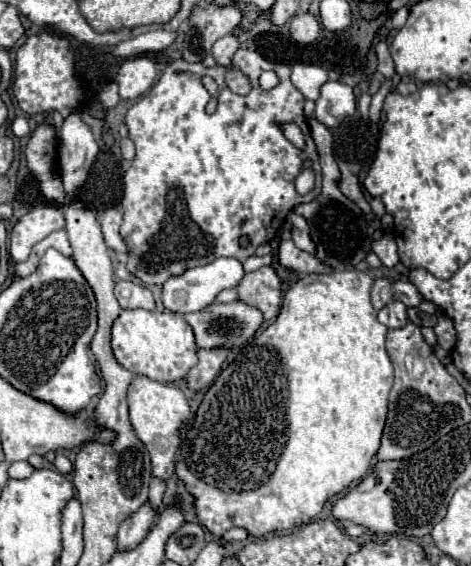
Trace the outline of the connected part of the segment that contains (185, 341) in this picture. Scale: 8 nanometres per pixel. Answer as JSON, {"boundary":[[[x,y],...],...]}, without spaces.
{"boundary":[[[124,309],[112,325],[112,353],[116,361],[134,375],[146,375],[160,383],[174,383],[184,379],[194,367],[198,361],[196,351],[194,333],[180,313]]]}

